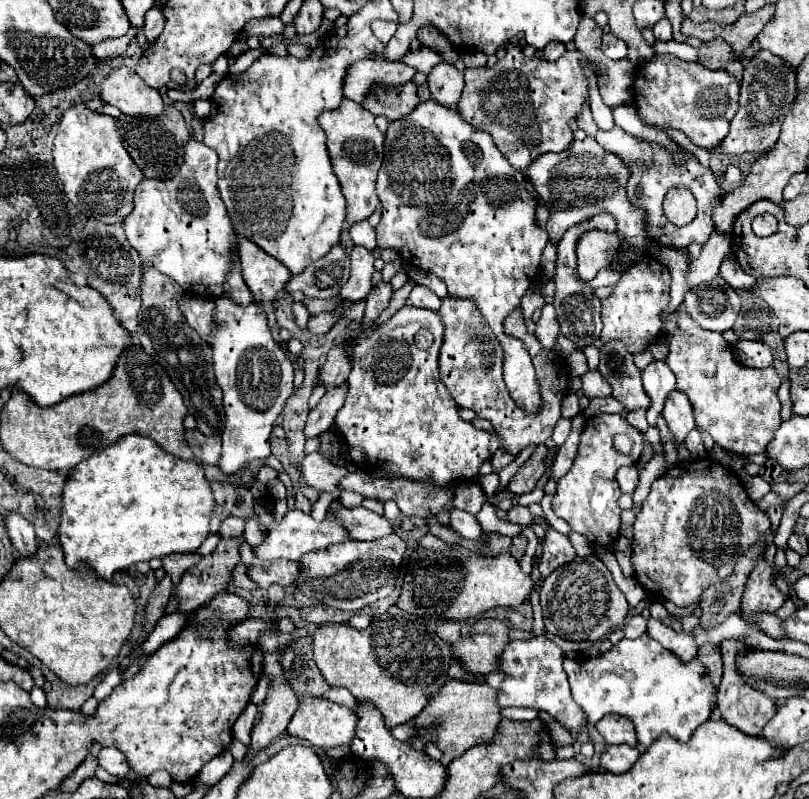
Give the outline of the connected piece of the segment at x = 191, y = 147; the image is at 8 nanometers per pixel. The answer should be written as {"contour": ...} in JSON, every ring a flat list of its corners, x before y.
{"contour":[[190,140,184,148,184,164,178,176,170,180,144,178,134,190,134,210,122,222,130,246,142,258,142,266,156,268,158,272,174,278,174,282,184,292,204,298,218,298,222,294,222,284,230,270,232,248,238,246,226,206,216,188,216,162,218,156,212,148,202,142]]}

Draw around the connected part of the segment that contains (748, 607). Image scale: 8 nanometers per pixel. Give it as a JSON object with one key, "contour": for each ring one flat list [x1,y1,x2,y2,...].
{"contour":[[764,558,758,560,756,570,750,574,744,596,742,596,742,618,748,624,754,624,750,618,756,612,774,612,784,604,782,592,772,586,772,568,764,562]]}

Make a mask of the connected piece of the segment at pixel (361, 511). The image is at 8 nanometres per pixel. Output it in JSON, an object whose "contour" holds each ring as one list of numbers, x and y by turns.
{"contour":[[340,506,338,512,334,512,334,520,340,524,346,524,346,530,350,532,352,540,378,540,388,534,392,534,392,526,384,516,378,516,364,506,356,508,344,508]]}

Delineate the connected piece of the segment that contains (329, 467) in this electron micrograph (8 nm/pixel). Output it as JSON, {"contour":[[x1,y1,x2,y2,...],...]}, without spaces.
{"contour":[[322,452,306,454,302,458,300,470,302,470,302,476,308,482,308,486,312,486,318,492,334,490,336,484,338,484,338,480,348,474,348,470,344,466,342,468,334,466,328,458,322,456]]}

